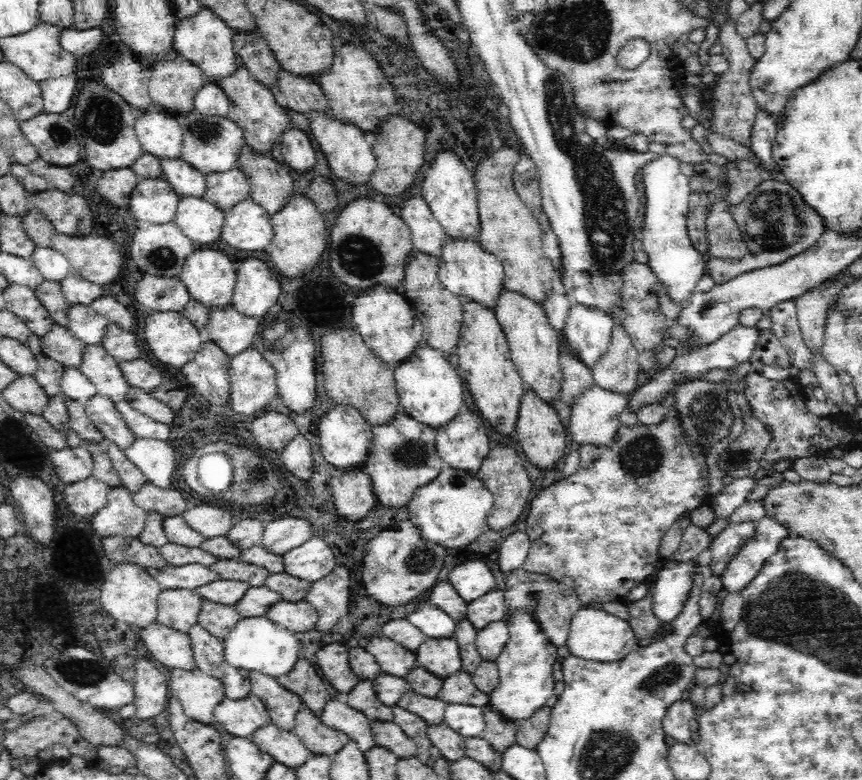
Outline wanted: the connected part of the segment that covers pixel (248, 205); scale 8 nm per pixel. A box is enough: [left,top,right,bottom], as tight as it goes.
[221,198,273,252]

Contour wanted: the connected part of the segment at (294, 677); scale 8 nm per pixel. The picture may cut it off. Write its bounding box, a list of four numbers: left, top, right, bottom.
[277,658,330,717]

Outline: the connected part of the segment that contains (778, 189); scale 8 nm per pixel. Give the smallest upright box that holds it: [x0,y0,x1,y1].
[706,177,825,285]

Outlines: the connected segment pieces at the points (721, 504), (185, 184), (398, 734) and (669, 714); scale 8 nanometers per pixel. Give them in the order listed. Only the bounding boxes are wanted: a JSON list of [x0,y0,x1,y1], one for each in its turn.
[[710,476,754,519],[161,159,206,198],[371,721,417,759],[662,699,696,744]]

